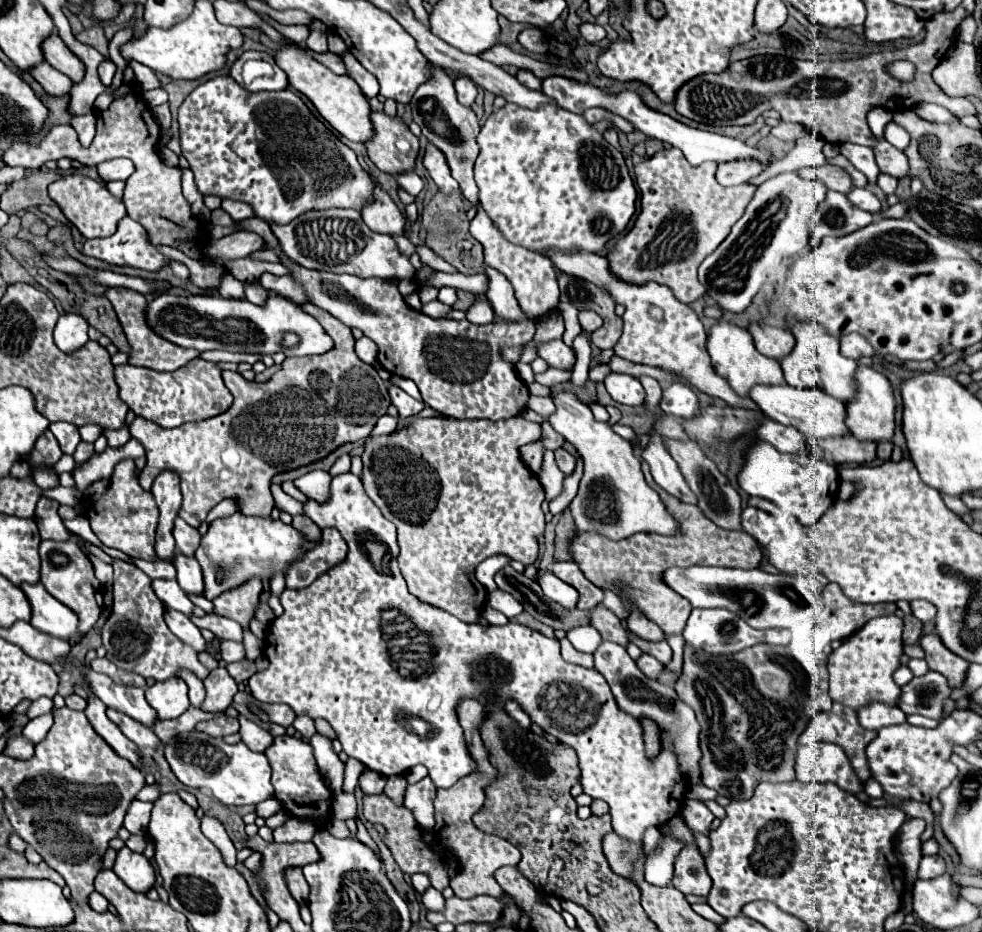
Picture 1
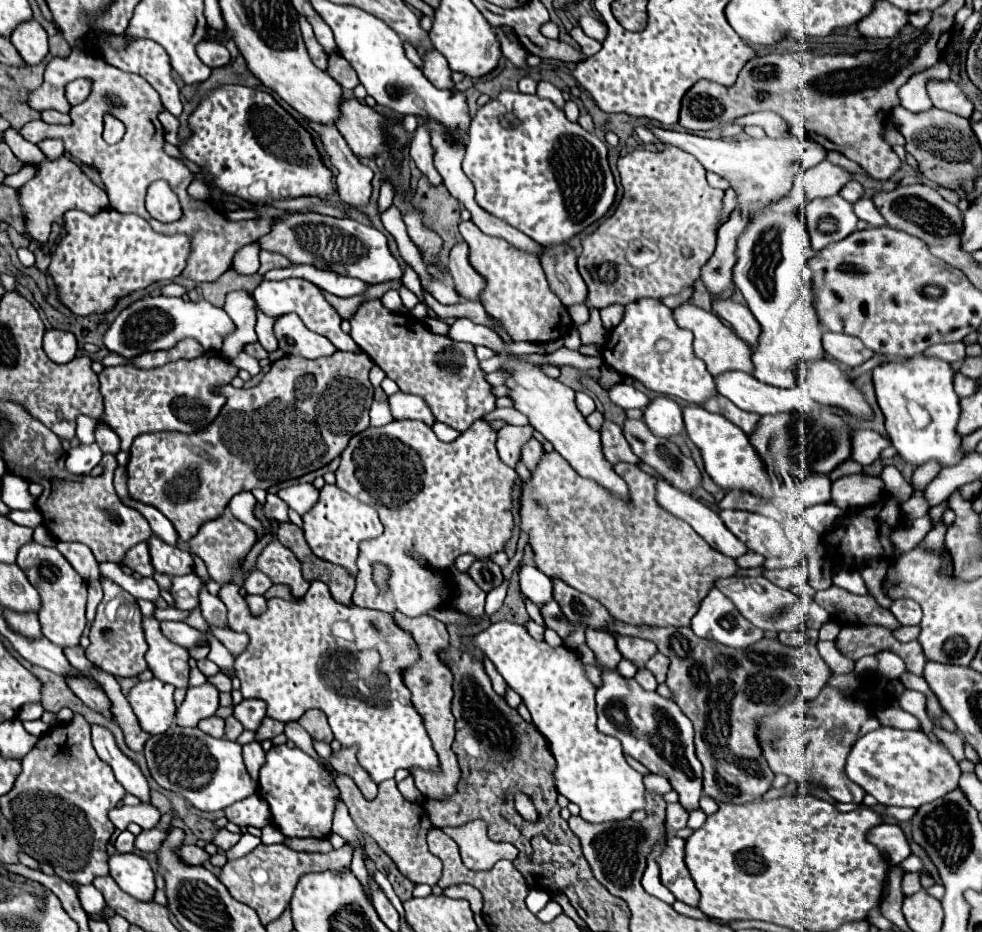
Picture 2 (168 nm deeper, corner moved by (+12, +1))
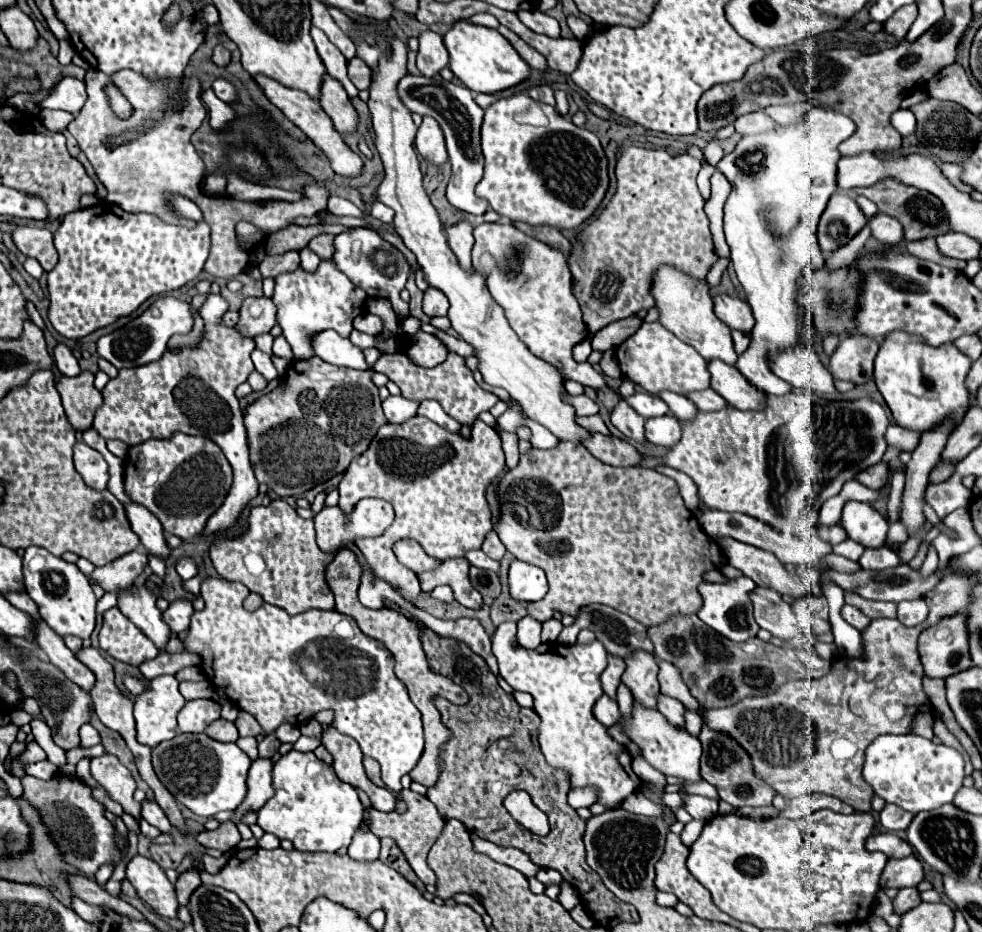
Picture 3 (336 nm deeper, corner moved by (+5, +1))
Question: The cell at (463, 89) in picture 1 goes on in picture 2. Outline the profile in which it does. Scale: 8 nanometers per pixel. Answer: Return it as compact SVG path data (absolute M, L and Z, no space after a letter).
M437 49L425 51L425 55L421 59L423 59L423 65L419 69L435 87L439 87L439 89L453 89L451 69L449 69L445 57L441 53L437 53Z

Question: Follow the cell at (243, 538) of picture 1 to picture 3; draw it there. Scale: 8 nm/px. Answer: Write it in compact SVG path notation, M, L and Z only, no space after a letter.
M180 597L180 599L172 601L170 607L164 611L164 621L168 621L172 633L180 633L180 631L184 631L188 627L192 613L194 613L192 599Z

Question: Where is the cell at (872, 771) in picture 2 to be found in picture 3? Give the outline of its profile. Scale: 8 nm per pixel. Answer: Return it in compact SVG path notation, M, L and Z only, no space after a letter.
M914 733L878 735L866 749L862 777L864 777L864 781L868 781L868 785L874 789L874 793L878 797L882 797L886 803L894 803L916 815L920 811L932 811L944 803L952 803L954 793L958 793L966 776L964 766L964 759L957 750L944 744L936 744L926 737L920 737Z

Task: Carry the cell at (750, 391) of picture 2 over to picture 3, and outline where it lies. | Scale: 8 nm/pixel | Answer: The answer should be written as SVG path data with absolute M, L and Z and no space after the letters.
M710 361L708 371L712 373L712 389L720 393L730 405L742 411L766 409L768 395L756 389L736 367L724 365L722 361Z

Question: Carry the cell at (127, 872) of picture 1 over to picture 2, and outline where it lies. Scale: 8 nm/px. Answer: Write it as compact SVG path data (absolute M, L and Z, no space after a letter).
M115 853L109 859L111 877L115 883L139 901L153 901L155 877L147 859L135 853Z

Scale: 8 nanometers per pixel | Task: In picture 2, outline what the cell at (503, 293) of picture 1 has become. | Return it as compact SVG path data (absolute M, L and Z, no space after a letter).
M459 241L451 253L449 253L449 273L455 281L455 289L461 297L477 301L479 293L485 287L485 279L481 275L477 275L477 271L471 267L469 263L469 249L465 245L465 241Z

